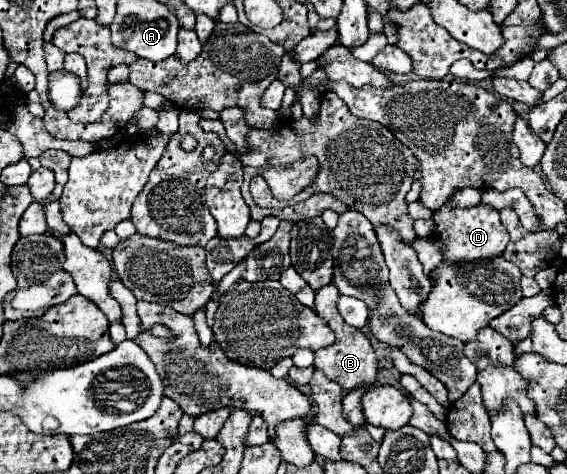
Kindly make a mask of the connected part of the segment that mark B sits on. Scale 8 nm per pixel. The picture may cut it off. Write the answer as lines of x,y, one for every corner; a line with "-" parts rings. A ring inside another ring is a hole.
328,285
324,289
320,289
316,293
316,303
314,303
314,311
316,315
320,315
326,325
334,331
336,341
330,347
324,347
320,351
316,351
316,361
314,367
324,371
324,375
328,375
332,381
336,381
342,387
342,395
350,393
352,389
358,387
370,387
376,383
376,371
378,371
378,361
374,355
374,349
370,345
370,341
366,339
366,335
360,329
352,329
338,313
336,309
336,301
338,301
340,293
336,289
336,285

